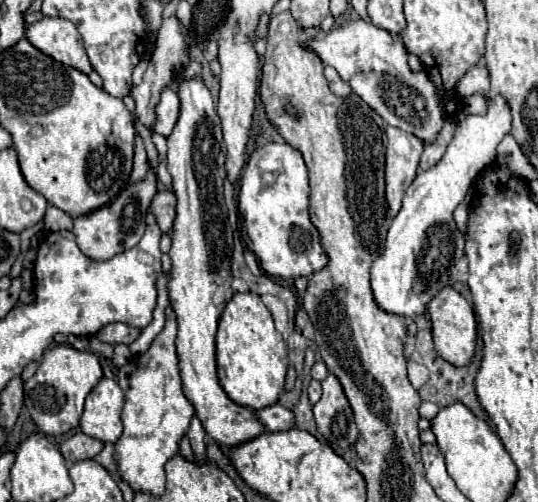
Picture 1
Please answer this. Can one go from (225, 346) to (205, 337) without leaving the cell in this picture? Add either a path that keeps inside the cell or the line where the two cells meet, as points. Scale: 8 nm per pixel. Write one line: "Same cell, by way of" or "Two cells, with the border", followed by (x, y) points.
Two cells, with the border (234, 293), (229, 298), (218, 325), (216, 335), (217, 372), (220, 383), (228, 397), (234, 403), (238, 403), (238, 405), (255, 410)

